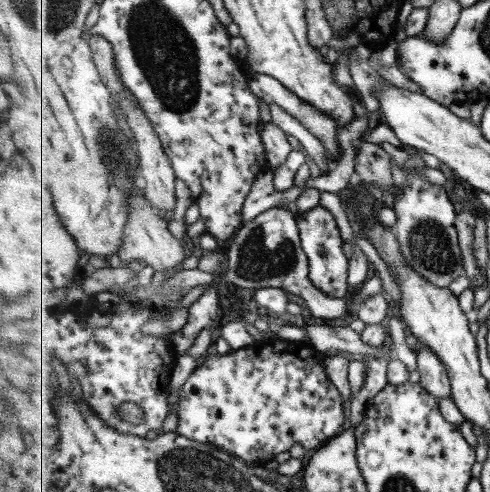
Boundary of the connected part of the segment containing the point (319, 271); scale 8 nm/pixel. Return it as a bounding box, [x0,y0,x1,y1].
[296,205,352,298]

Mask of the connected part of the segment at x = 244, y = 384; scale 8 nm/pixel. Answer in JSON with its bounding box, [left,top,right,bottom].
[178,339,345,466]

